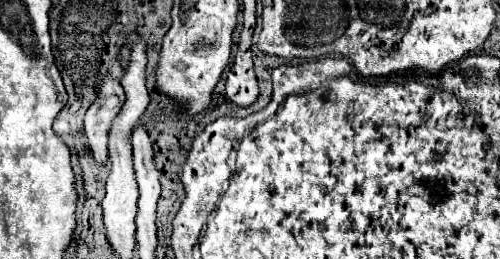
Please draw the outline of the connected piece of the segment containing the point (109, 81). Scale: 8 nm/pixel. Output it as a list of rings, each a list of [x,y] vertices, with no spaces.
[[[108,72],[102,80],[96,100],[86,110],[86,118],[84,118],[84,132],[88,136],[90,150],[94,152],[94,158],[100,164],[108,162],[110,120],[114,120],[114,116],[120,112],[124,100],[126,100],[126,94],[122,92],[120,78]]]

